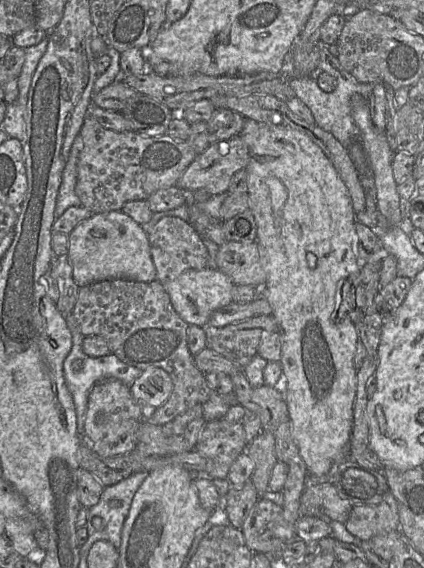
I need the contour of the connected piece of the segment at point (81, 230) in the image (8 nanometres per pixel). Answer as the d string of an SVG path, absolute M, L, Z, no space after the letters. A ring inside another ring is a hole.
M121 211L92 214L68 235L68 259L78 287L110 279L137 282L156 280L147 232Z

